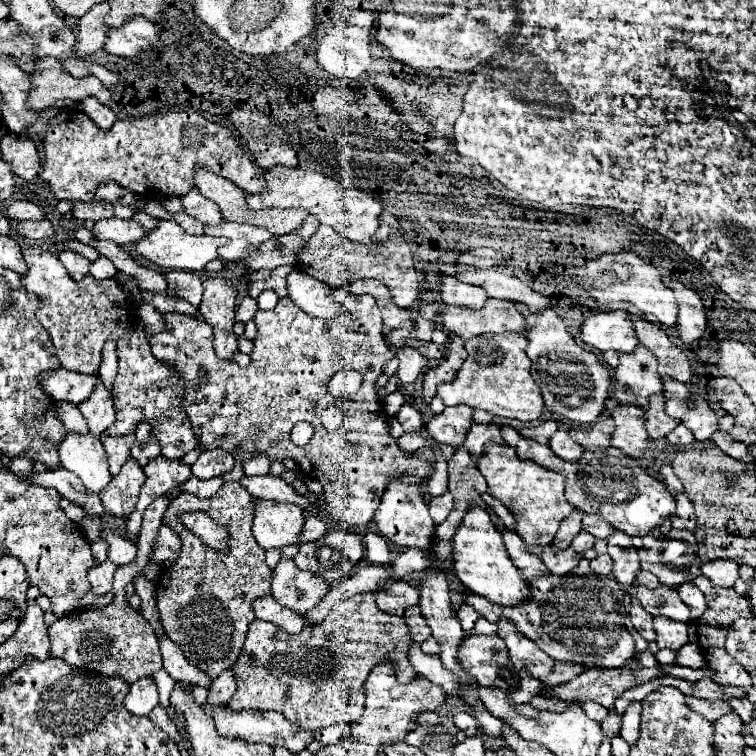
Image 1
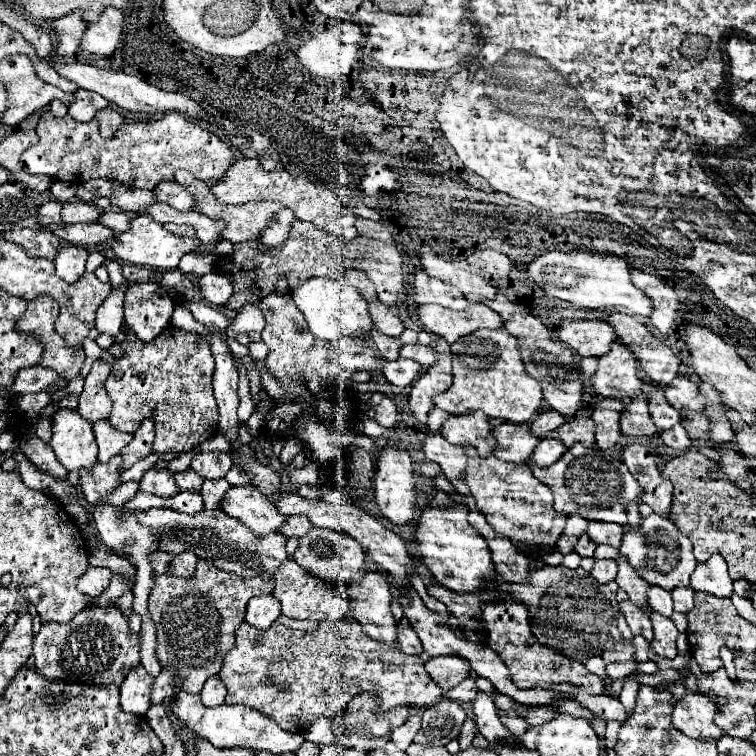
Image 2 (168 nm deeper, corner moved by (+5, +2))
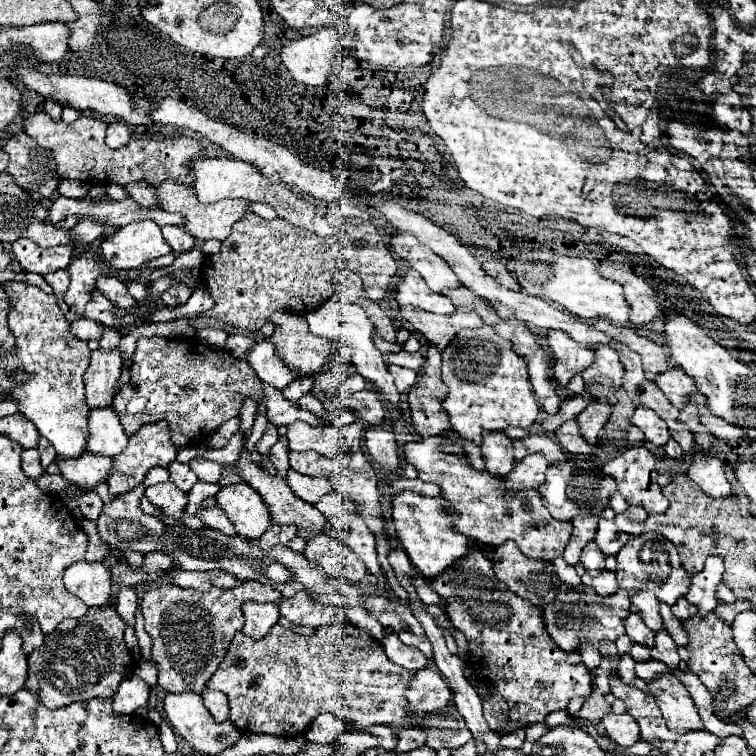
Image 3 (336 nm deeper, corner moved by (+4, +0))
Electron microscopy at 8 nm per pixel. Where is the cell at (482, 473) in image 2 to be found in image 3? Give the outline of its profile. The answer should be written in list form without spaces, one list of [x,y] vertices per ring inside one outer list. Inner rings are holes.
[[[440,437],[408,441],[402,445],[402,457],[406,463],[416,467],[418,479],[440,487],[442,499],[448,501],[446,509],[452,509],[456,513],[452,519],[452,527],[456,527],[456,531],[490,547],[504,545],[508,539],[512,539],[520,547],[520,551],[532,559],[554,561],[562,555],[572,535],[572,523],[552,519],[550,511],[542,503],[542,495],[536,489],[506,491],[502,477],[468,467],[468,459],[446,455],[444,451],[440,451],[440,445]]]

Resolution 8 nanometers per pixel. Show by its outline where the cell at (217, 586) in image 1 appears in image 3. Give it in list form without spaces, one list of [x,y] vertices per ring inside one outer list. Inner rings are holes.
[[[244,581],[240,587],[224,591],[212,587],[210,591],[202,593],[196,589],[182,589],[178,585],[158,583],[148,587],[142,595],[140,607],[144,615],[144,629],[152,637],[152,657],[160,665],[158,685],[168,693],[184,693],[194,691],[202,693],[208,679],[224,659],[226,649],[232,643],[234,633],[244,627],[242,603],[244,601],[278,601],[282,595],[268,585],[258,581]]]

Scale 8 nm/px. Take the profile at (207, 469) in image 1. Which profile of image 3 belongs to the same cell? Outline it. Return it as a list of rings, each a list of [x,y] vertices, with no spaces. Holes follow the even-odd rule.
[[[196,457],[190,463],[190,469],[196,473],[196,477],[200,481],[208,481],[208,483],[218,483],[222,477],[222,465],[204,457]]]

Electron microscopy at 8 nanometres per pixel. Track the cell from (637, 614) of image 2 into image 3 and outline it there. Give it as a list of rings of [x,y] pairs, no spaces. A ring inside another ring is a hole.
[[[630,613],[628,619],[624,621],[624,625],[626,625],[626,635],[634,643],[640,643],[644,647],[652,647],[652,643],[654,643],[654,631],[644,625],[644,621],[640,619],[640,615]]]

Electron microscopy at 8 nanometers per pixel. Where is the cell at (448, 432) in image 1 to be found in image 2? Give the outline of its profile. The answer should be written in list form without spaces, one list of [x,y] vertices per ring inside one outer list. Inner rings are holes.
[[[483,411],[449,415],[439,429],[439,435],[447,437],[447,441],[457,445],[473,445],[481,457],[491,455],[495,447],[495,439],[489,435],[489,417]]]

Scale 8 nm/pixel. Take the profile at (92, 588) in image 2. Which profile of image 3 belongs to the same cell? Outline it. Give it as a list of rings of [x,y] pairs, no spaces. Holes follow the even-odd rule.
[[[72,563],[64,573],[64,585],[88,607],[102,607],[112,589],[112,575],[104,563]]]

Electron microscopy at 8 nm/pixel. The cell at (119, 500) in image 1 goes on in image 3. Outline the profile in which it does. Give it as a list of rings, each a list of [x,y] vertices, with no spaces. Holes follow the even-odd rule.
[[[86,451],[80,455],[80,459],[60,459],[56,457],[56,465],[60,469],[60,475],[72,483],[78,483],[84,489],[92,489],[98,481],[106,481],[112,471],[112,459],[92,455]]]

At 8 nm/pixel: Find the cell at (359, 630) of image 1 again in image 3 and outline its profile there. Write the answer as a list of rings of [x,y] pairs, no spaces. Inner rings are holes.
[[[274,625],[266,637],[250,639],[244,633],[236,633],[224,661],[206,683],[212,691],[222,691],[230,701],[230,721],[242,733],[264,733],[276,737],[300,737],[320,713],[334,713],[342,723],[350,723],[358,729],[370,725],[394,725],[406,715],[404,691],[408,689],[412,675],[402,667],[390,663],[380,647],[380,641],[372,637],[340,637],[336,627],[318,627],[312,635],[298,635],[292,629]]]

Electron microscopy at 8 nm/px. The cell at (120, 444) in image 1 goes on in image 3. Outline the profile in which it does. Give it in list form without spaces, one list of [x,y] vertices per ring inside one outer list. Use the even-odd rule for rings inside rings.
[[[112,407],[92,409],[88,415],[88,439],[86,449],[96,455],[116,457],[126,449],[128,437],[122,431],[118,415]]]

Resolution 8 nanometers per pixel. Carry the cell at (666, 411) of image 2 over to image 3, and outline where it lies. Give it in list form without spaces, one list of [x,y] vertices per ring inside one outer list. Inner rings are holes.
[[[638,407],[638,409],[634,411],[634,415],[630,417],[630,423],[636,425],[638,429],[642,429],[642,431],[644,431],[644,439],[650,441],[650,443],[656,445],[656,447],[666,445],[668,439],[670,439],[670,433],[668,433],[666,423],[664,423],[652,409]]]

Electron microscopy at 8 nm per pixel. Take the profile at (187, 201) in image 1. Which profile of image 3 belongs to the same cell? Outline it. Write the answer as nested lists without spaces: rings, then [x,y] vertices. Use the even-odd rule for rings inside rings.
[[[132,183],[132,185],[126,185],[124,189],[136,203],[140,203],[140,207],[156,207],[158,205],[156,187],[150,187],[148,183]]]

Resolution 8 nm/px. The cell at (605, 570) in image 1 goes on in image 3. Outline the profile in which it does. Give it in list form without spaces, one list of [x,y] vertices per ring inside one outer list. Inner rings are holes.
[[[602,571],[598,577],[594,577],[592,581],[592,589],[598,595],[612,595],[618,591],[618,583],[616,583],[616,575],[612,571]]]

